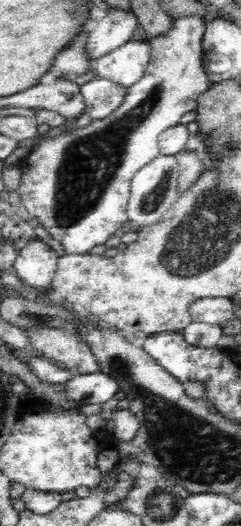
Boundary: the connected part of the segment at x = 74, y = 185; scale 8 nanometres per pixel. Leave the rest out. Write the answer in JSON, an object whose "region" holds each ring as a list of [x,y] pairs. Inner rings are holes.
{"region":[[[187,16],[175,19],[174,22],[171,23],[171,28],[169,28],[165,34],[157,35],[153,39],[150,39],[150,62],[149,67],[145,72],[145,76],[141,78],[136,85],[131,86],[131,88],[128,89],[123,104],[121,104],[115,112],[113,112],[109,117],[105,117],[104,120],[92,120],[87,126],[73,128],[69,133],[61,133],[53,137],[44,137],[39,144],[33,145],[33,149],[29,154],[27,154],[27,157],[17,164],[21,169],[22,179],[16,191],[21,196],[23,206],[28,210],[29,218],[37,218],[39,224],[41,224],[41,226],[51,234],[51,238],[54,238],[57,242],[60,242],[63,245],[63,250],[65,250],[67,254],[82,255],[88,253],[91,248],[95,248],[97,244],[105,244],[105,242],[107,242],[107,240],[109,240],[109,238],[111,238],[111,236],[113,236],[113,234],[123,226],[123,222],[127,222],[128,214],[126,210],[133,176],[135,176],[137,171],[141,170],[143,166],[160,155],[158,144],[160,134],[163,133],[164,130],[179,124],[183,114],[195,110],[199,96],[205,93],[212,86],[211,81],[209,81],[209,76],[205,71],[203,62],[202,45],[206,24],[205,19],[201,16]]]}

